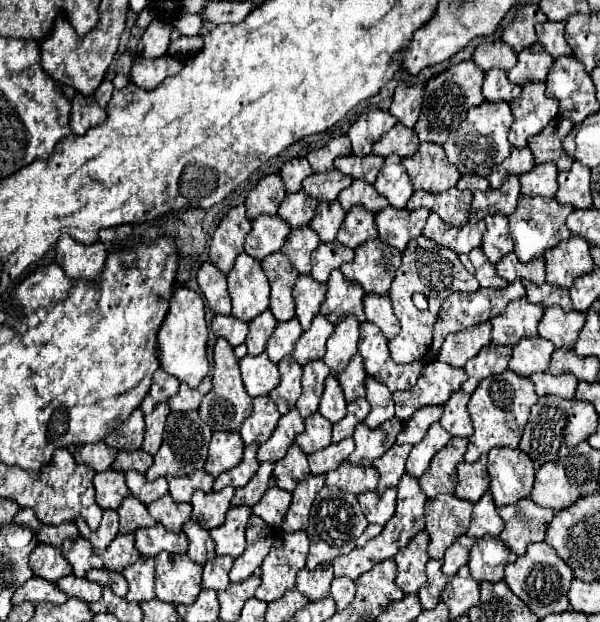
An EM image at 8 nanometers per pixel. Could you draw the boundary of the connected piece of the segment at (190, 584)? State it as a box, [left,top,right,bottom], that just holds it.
[155,553,201,605]

